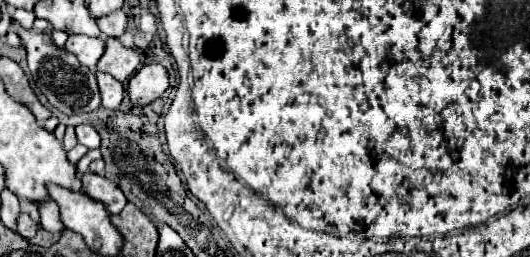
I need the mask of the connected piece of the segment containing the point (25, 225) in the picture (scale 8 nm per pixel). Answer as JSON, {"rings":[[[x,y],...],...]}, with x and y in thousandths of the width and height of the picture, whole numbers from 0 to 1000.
{"rings":[[[40,833],[36,840],[36,879],[32,879],[32,903],[43,918],[43,926],[62,926],[70,907],[72,872],[64,864],[51,833]]]}

